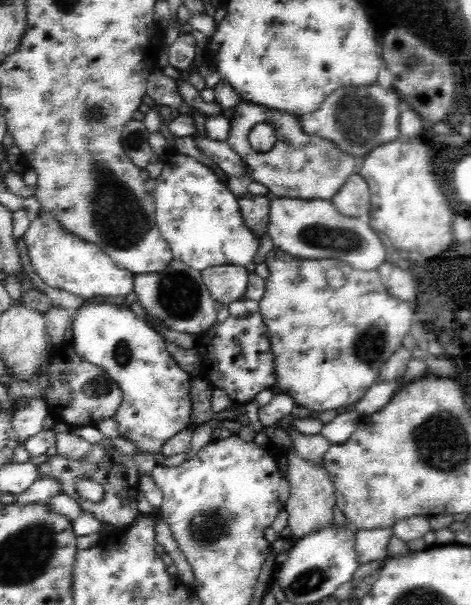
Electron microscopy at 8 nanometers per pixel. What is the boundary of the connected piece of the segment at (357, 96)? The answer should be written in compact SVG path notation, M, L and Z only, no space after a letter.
M358 84L344 85L323 97L322 103L312 112L304 112L297 117L299 129L306 135L315 135L323 141L328 141L331 145L336 145L344 154L354 156L356 169L360 169L361 161L365 155L370 153L375 147L400 139L400 105L398 105L398 95L392 91L385 90L380 84Z

